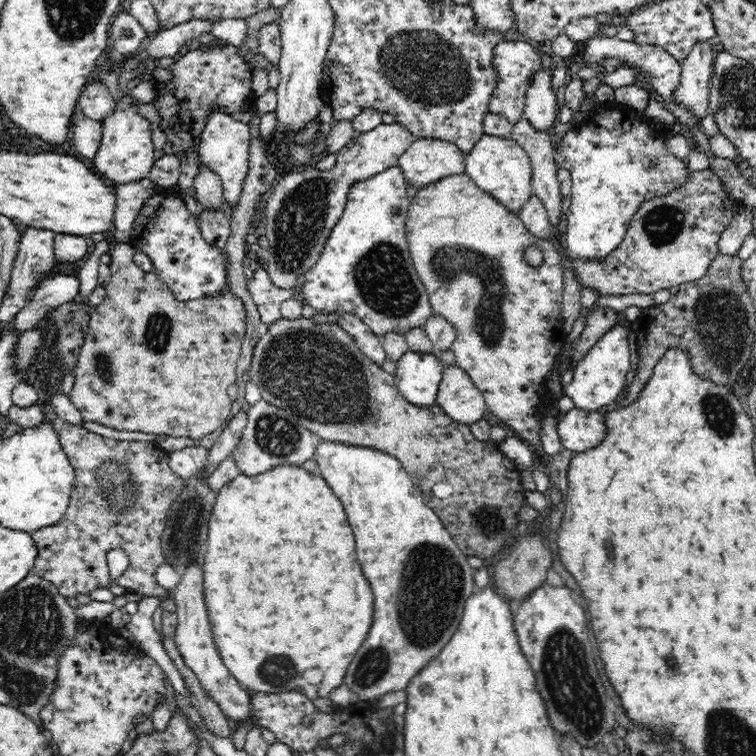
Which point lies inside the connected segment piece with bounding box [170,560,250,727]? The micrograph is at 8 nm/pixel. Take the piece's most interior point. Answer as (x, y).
(193, 637)

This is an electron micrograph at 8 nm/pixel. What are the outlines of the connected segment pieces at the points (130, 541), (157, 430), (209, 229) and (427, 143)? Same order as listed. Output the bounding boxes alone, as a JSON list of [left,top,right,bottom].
[[31,421,186,598],[69,243,246,439],[198,200,235,250],[397,137,466,188]]

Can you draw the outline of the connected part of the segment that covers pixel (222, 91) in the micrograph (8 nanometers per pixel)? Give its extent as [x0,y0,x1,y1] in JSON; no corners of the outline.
[152,40,253,191]

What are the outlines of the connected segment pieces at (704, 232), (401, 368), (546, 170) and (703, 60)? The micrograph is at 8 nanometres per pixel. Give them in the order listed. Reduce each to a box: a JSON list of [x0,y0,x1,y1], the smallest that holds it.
[[569,169,739,296],[395,349,445,406],[513,117,563,235],[674,39,718,124]]

